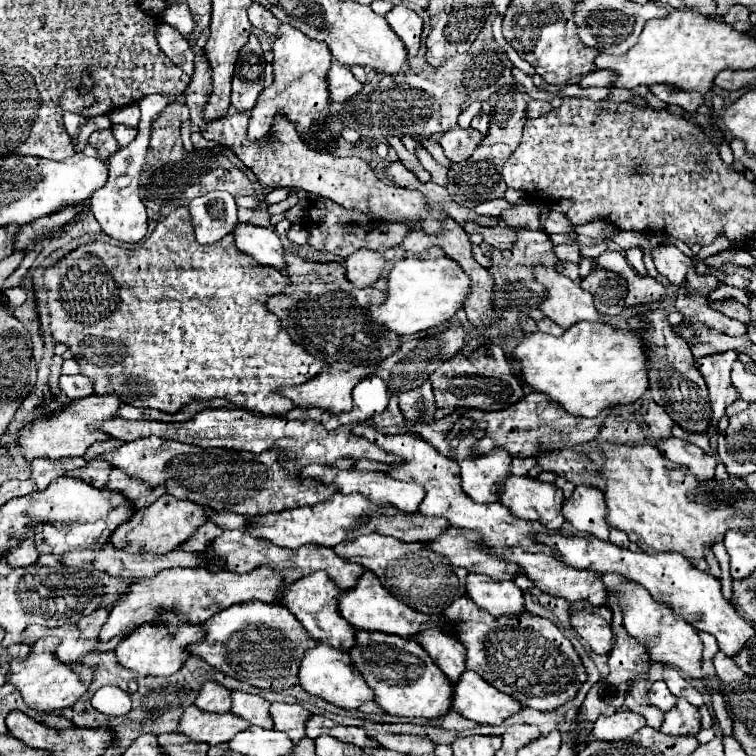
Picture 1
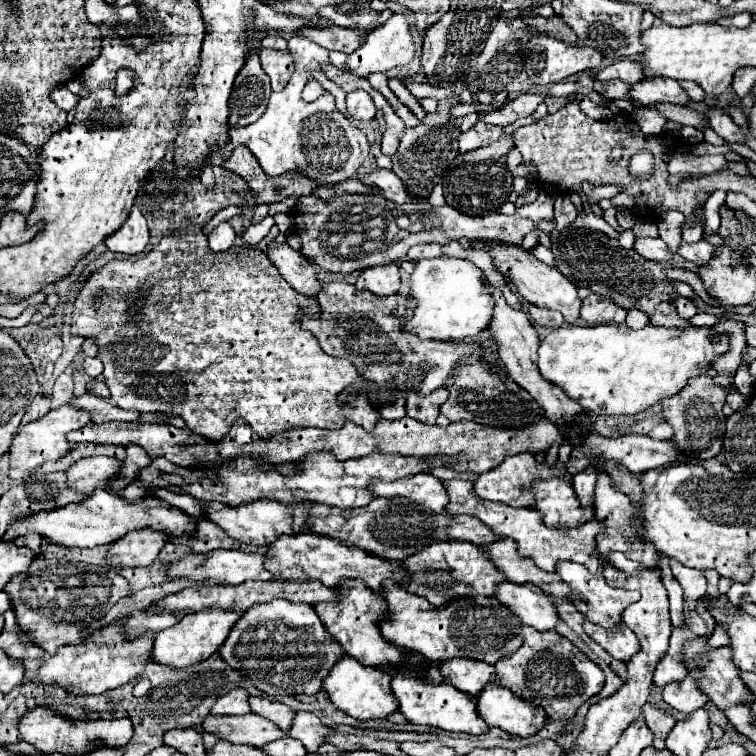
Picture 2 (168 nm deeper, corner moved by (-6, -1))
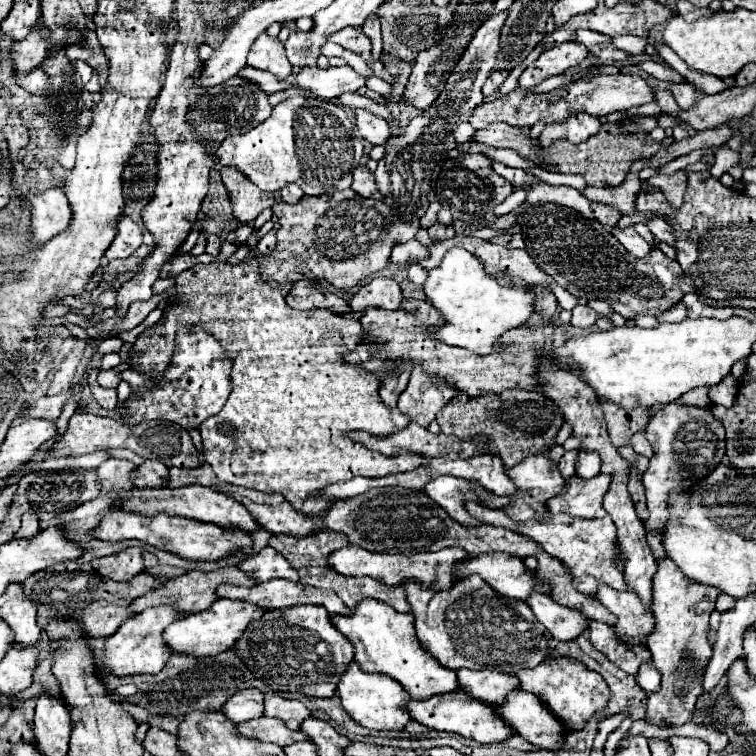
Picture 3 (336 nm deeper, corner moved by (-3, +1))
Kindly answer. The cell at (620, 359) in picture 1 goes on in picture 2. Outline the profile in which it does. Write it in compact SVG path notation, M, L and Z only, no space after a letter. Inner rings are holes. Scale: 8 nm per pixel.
M601 323L601 325L569 325L555 329L539 345L537 367L543 379L561 387L573 401L577 401L585 411L593 415L635 415L647 407L659 403L661 399L675 395L689 377L699 375L709 369L715 353L725 353L729 349L727 337L711 341L711 329L689 327L689 329L665 329L655 325L645 325L643 329L631 329L627 325Z

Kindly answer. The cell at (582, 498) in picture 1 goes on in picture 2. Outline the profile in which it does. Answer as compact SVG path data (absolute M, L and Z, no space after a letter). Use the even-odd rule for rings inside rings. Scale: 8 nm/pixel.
M595 469L581 471L573 479L573 489L575 489L583 507L595 505L595 487L597 487L597 471Z

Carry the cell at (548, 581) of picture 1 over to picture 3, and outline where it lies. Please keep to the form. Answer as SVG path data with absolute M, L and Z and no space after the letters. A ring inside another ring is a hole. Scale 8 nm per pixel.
M600 585L596 597L618 617L618 625L614 627L614 631L620 637L626 637L628 645L646 643L646 637L654 631L656 621L652 611L644 607L644 603L634 591L622 593L622 591L610 589L608 585Z

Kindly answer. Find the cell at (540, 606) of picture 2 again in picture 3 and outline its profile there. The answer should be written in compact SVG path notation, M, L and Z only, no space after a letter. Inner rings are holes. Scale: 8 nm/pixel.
M534 595L528 605L534 609L538 621L550 631L550 635L558 641L572 641L582 635L584 629L590 627L590 619L570 607L558 605L550 595Z

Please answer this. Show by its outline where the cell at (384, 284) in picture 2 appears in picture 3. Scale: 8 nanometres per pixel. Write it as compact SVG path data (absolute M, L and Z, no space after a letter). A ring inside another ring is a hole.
M374 277L366 285L360 287L360 291L352 297L350 307L352 311L366 311L368 307L380 307L396 311L402 303L402 291L400 285L394 279L388 277Z

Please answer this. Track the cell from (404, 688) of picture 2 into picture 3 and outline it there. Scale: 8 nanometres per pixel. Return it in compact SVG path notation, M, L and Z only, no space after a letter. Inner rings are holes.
M454 691L454 693L444 693L444 695L436 695L430 697L426 701L416 701L416 699L408 699L408 709L414 721L436 729L436 731L448 731L448 733L456 733L460 737L468 737L474 739L482 745L488 743L502 743L508 737L514 735L514 729L510 729L510 725L506 725L498 713L496 707L486 705L478 699L472 699L464 693L464 691Z

